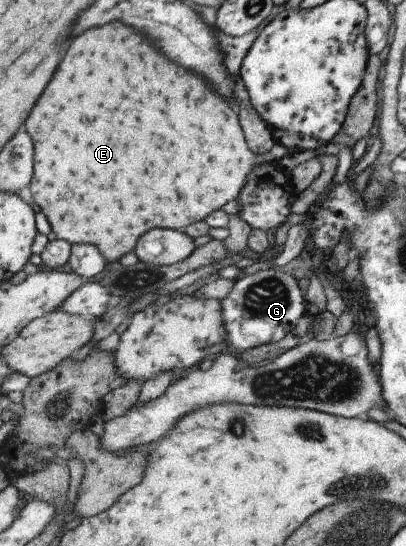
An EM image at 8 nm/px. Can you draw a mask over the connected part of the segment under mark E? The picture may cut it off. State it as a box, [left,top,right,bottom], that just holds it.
[25,25,293,263]

